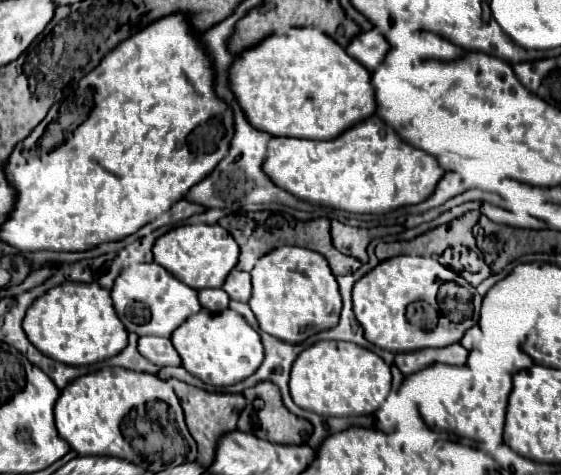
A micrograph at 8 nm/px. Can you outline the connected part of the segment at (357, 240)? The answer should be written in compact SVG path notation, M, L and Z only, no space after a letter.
M331 220L333 246L339 252L343 252L347 256L353 256L361 262L367 262L367 244L381 234L383 234L383 228L363 230L363 228L351 228L347 224L341 224L339 220Z

